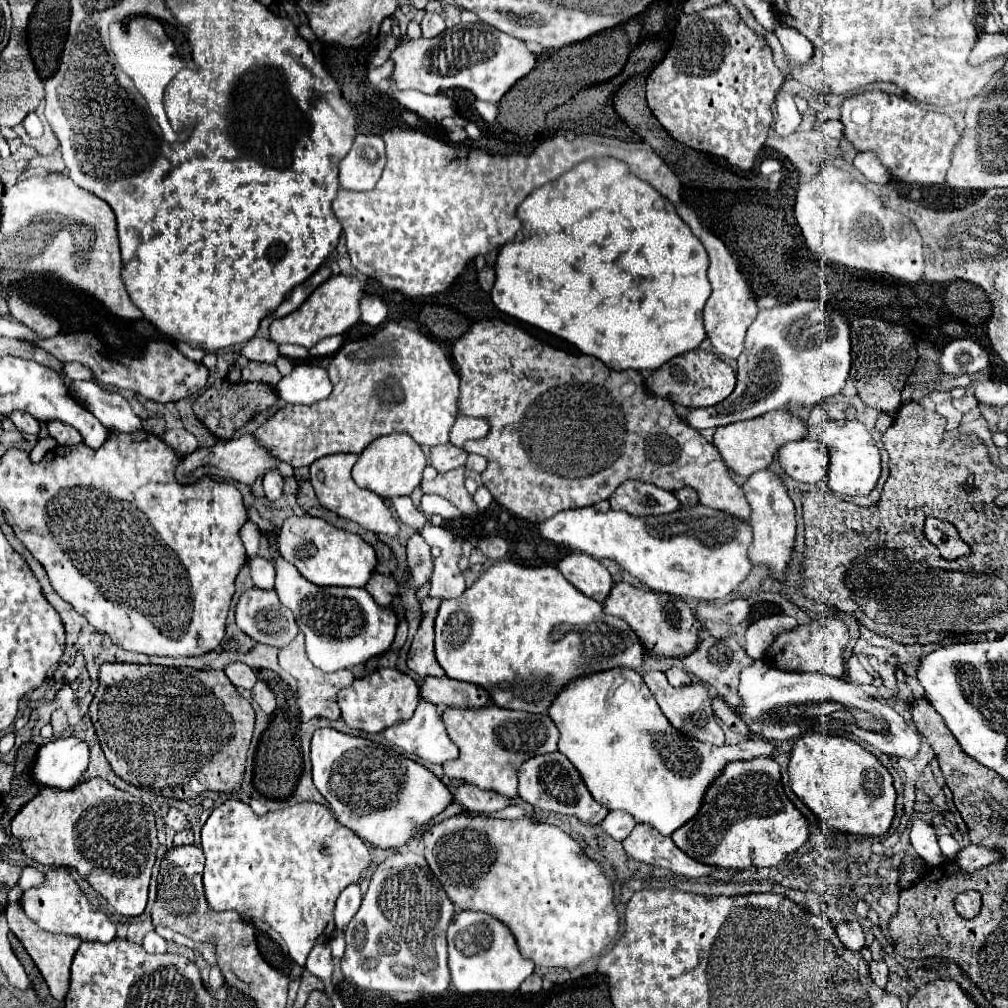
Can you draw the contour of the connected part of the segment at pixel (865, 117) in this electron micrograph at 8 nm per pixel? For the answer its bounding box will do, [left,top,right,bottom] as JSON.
[842,91,960,187]

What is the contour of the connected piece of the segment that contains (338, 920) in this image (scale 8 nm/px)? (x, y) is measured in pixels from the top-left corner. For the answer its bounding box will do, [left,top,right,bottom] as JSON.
[334,883,362,929]

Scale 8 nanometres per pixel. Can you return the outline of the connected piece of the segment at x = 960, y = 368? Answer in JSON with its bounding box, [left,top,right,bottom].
[940,339,988,375]

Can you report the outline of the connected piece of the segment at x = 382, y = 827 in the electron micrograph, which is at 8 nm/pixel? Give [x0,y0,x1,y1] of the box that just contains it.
[310,729,454,849]

